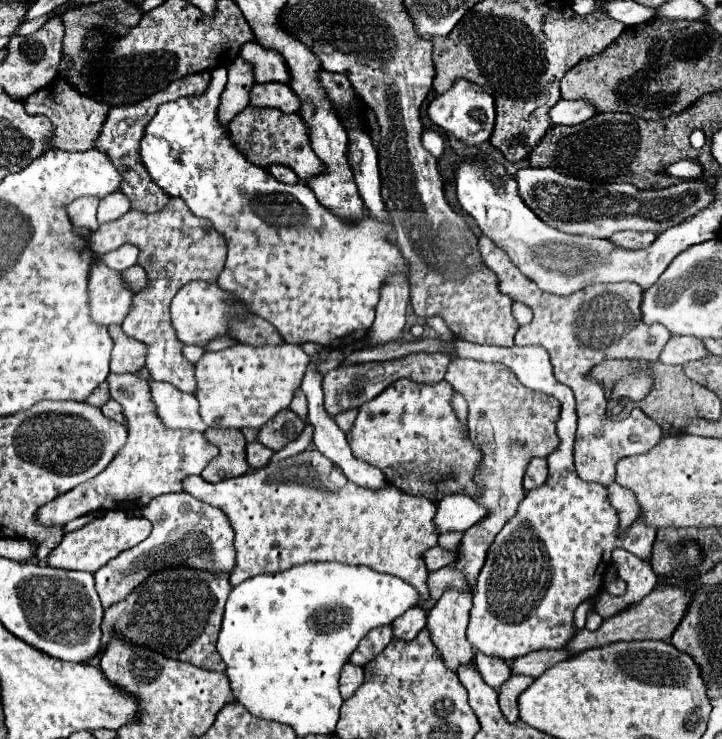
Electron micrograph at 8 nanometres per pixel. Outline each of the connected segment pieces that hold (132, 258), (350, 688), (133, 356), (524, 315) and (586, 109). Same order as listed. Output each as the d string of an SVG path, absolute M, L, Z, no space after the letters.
M123 244L117 250L105 254L105 260L107 260L109 268L115 268L115 270L123 272L123 270L131 268L133 264L137 264L137 256L139 256L139 248L137 246Z
M353 664L343 666L341 678L339 678L341 696L343 696L343 698L349 698L361 684L363 684L363 670L361 670L359 666L353 666Z
M109 326L109 336L113 340L113 352L111 352L111 372L113 374L125 374L125 372L137 372L145 366L147 356L147 344L129 338L121 326Z
M519 302L513 304L513 316L517 318L519 324L529 324L533 320L533 312L525 304L519 304Z
M559 100L551 110L549 110L549 118L551 124L559 126L559 124L567 124L567 126L575 126L585 122L587 118L591 118L595 114L593 106L581 100L569 102L569 100Z

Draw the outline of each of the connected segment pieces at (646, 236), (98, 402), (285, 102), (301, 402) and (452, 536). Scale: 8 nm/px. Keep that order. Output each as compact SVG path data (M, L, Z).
M617 232L609 238L609 242L619 246L619 248L639 250L639 248L645 248L645 246L653 244L655 238L657 238L655 232Z
M103 382L103 384L99 384L99 388L95 388L95 392L89 396L87 402L89 402L91 406L101 408L107 400L109 400L109 386L107 386L107 382Z
M269 82L269 84L255 84L251 88L251 100L249 106L253 108L279 108L281 112L299 112L301 100L295 96L293 88L289 84L281 82Z
M301 388L295 390L295 396L293 396L293 402L291 402L289 408L291 408L293 412L301 414L301 416L307 416L307 398L303 396L303 390L301 390Z
M449 532L449 534L441 534L441 536L439 536L439 546L441 546L443 550L451 552L451 550L455 550L455 548L459 546L461 536L463 536L461 532Z

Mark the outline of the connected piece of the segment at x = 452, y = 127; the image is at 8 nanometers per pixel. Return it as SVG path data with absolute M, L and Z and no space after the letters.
M455 80L455 84L439 94L429 104L429 118L445 132L455 134L465 146L477 146L483 140L491 138L491 132L495 128L495 100L491 94L483 92L477 84L471 84L469 80Z

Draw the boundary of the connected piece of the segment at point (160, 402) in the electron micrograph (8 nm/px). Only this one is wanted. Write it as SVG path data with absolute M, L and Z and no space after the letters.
M143 368L137 374L149 382L157 416L167 428L171 430L185 428L185 430L195 430L195 432L203 432L207 428L203 418L199 416L199 404L193 394L179 392L175 386L167 382L153 380L147 368Z

